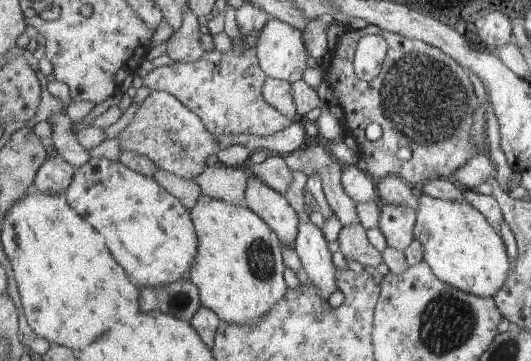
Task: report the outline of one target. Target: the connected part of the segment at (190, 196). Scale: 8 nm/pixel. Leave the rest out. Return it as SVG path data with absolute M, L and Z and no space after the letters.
M158 168L154 178L166 191L178 197L182 204L190 211L198 205L200 197L203 195L200 185L195 180L178 177L178 175L164 171L164 169Z

